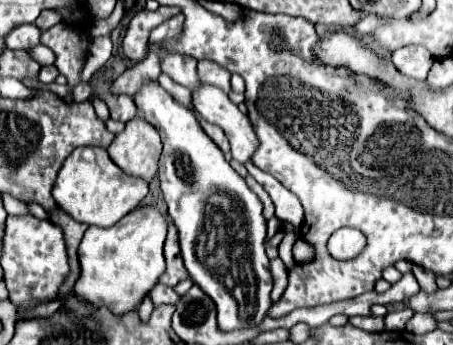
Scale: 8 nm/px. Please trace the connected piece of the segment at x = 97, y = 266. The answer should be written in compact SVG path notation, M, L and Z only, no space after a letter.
M143 205L133 209L131 213L127 213L125 219L121 219L119 223L115 223L113 227L89 227L81 245L79 245L79 263L81 263L81 275L75 283L75 295L79 295L81 299L85 297L87 303L93 305L105 305L109 307L113 313L121 315L127 311L133 311L139 307L139 303L143 301L143 297L153 289L153 285L157 283L159 275L165 271L165 259L163 259L163 243L167 237L167 229L169 229L169 217L165 213L161 213L155 205Z

